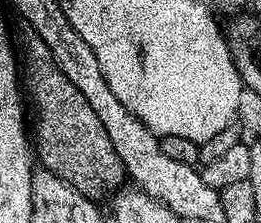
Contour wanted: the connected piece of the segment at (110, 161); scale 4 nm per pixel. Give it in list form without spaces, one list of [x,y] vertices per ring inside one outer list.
[[[33,28],[22,29],[21,48],[25,57],[20,57],[19,64],[23,69],[24,87],[28,95],[29,92],[33,95],[33,104],[37,107],[35,156],[40,167],[90,198],[96,197],[100,188],[120,189],[124,185],[121,183],[127,180],[125,167],[119,162],[119,154],[115,154],[115,146],[111,146],[111,138],[107,138],[107,130],[103,130],[103,122],[99,122],[99,114],[91,110],[87,98],[83,98],[67,74],[59,70],[51,50],[47,50],[47,42],[43,42]]]

